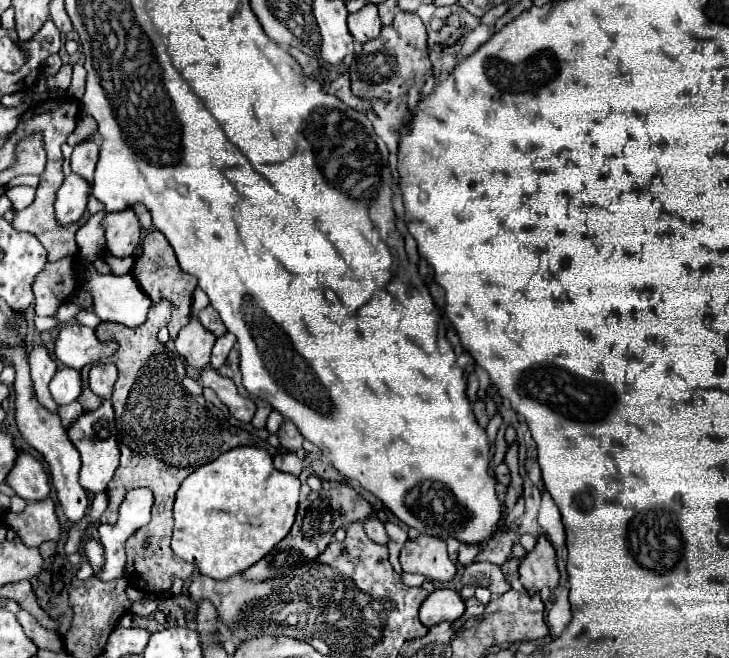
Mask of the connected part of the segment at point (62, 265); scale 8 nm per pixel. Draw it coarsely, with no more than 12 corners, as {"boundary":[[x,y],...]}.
{"boundary":[[76,258],[48,262],[34,282],[34,310],[54,316],[76,294]]}

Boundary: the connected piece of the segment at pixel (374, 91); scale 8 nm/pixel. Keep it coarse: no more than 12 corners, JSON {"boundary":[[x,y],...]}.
{"boundary":[[398,10],[350,68],[360,98],[396,100],[432,64],[426,26]]}

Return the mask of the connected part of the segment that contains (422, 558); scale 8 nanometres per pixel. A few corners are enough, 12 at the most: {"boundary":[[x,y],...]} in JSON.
{"boundary":[[430,534],[408,540],[404,572],[448,582],[456,564],[446,542]]}

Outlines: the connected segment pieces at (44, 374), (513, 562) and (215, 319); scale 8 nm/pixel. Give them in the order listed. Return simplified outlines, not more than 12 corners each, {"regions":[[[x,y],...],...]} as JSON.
{"regions":[[[38,346],[30,354],[30,378],[38,402],[56,412],[48,392],[56,362]],[[518,558],[502,564],[502,572],[508,582],[518,578]],[[212,306],[198,314],[198,320],[214,336],[228,332]]]}

